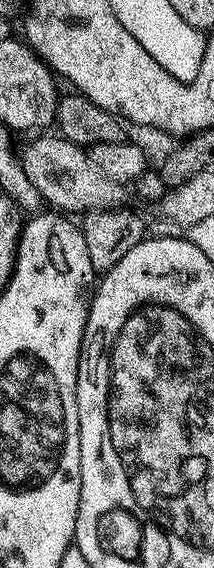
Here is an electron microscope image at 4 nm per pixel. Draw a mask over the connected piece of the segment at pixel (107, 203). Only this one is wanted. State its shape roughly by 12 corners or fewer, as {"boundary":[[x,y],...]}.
{"boundary":[[41,137],[20,150],[42,202],[65,215],[126,204],[82,146]]}

